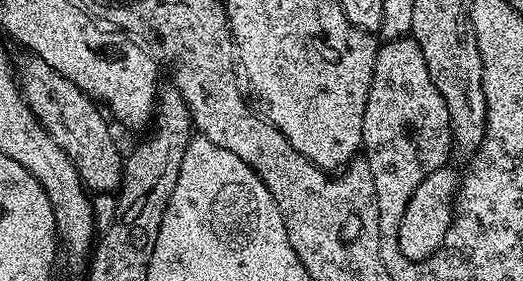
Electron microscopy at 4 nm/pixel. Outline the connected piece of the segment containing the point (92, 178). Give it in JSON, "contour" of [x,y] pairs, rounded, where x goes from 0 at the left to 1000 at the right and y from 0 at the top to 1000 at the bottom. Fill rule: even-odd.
{"contour":[[[42,185],[31,206],[31,274],[42,345],[57,374],[57,391],[80,434],[99,498],[107,498],[107,512],[115,512],[115,527],[134,559],[166,680],[185,694],[224,680],[233,658],[237,548],[235,537],[226,537],[226,520],[218,509],[205,409],[180,356],[145,299],[138,299],[138,285],[115,270],[107,242],[84,228],[73,192]]]}

